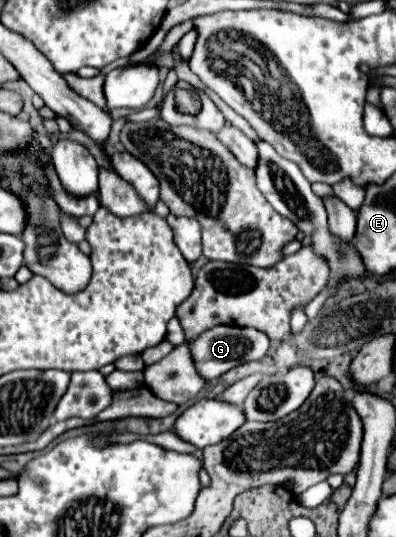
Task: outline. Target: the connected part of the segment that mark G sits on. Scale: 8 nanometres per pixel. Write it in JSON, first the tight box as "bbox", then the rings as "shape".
{"bbox":[190,326,270,380],"shape":[[[214,326],[210,330],[206,330],[198,340],[190,342],[190,352],[194,358],[194,364],[200,372],[200,376],[204,376],[206,380],[218,378],[220,374],[246,364],[246,362],[254,362],[260,360],[270,348],[270,340],[264,332],[256,330],[256,328],[242,328],[242,326]]]}

